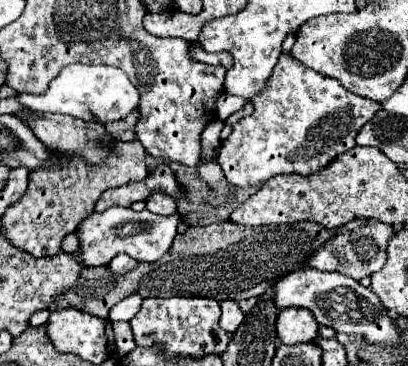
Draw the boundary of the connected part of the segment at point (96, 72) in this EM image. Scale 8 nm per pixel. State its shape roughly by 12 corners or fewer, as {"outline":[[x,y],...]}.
{"outline":[[69,64],[45,94],[17,94],[31,112],[117,122],[139,106],[127,74]]}

